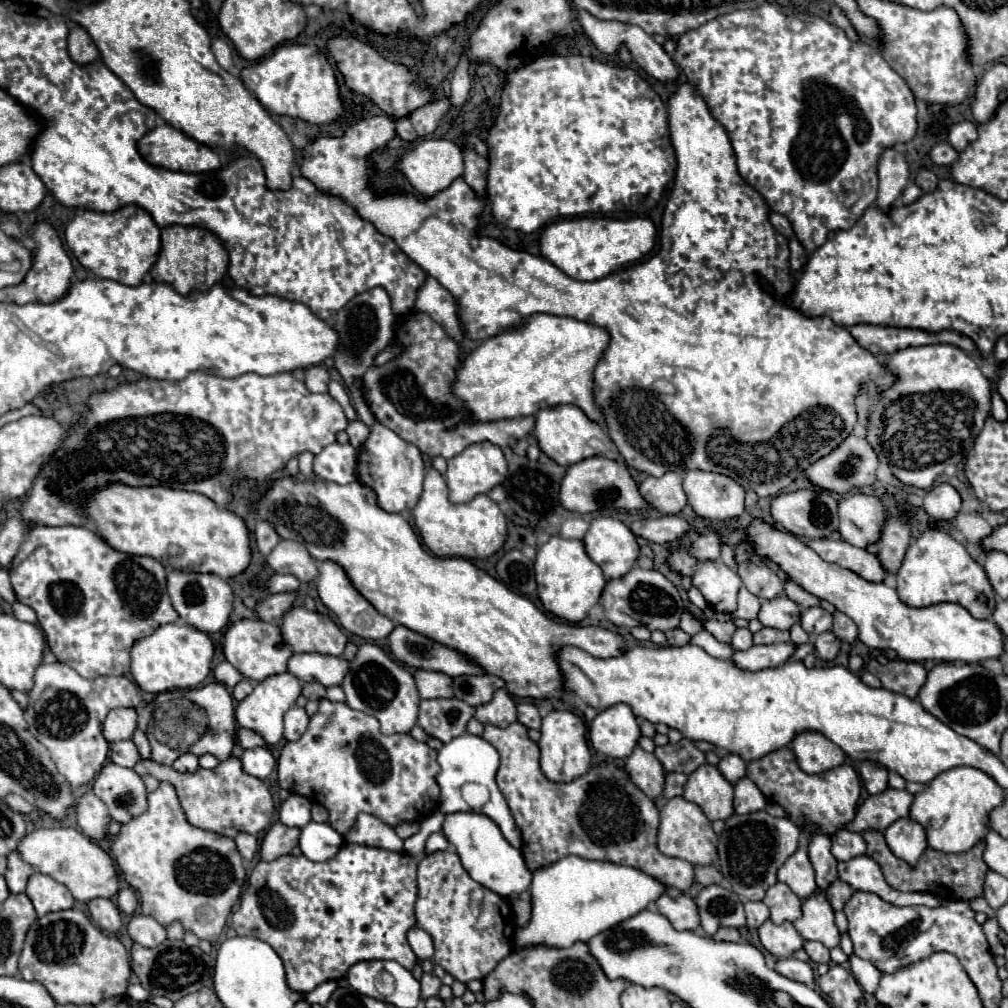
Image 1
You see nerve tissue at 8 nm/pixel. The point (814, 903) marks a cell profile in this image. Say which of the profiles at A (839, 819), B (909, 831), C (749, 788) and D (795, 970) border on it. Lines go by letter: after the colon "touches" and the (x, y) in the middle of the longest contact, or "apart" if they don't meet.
A: apart
B: apart
C: apart
D: apart

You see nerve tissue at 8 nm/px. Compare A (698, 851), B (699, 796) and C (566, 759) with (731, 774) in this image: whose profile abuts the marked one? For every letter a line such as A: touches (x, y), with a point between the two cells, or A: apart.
A: apart
B: touches (724, 776)
C: apart

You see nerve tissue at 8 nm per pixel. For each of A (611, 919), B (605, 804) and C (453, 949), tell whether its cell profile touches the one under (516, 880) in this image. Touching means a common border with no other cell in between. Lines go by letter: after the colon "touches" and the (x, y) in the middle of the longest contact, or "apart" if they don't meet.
A: touches (531, 880)
B: touches (525, 862)
C: touches (468, 872)

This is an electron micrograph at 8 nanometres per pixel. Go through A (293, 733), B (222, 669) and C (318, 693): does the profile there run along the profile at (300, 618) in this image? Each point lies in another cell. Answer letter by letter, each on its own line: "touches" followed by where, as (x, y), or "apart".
A: apart
B: apart
C: apart

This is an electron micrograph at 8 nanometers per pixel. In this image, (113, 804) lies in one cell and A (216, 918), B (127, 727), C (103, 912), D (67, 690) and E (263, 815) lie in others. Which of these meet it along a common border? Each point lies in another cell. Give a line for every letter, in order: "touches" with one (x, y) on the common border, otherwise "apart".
A: touches (139, 814)
B: apart
C: apart
D: touches (98, 773)
E: touches (136, 772)

